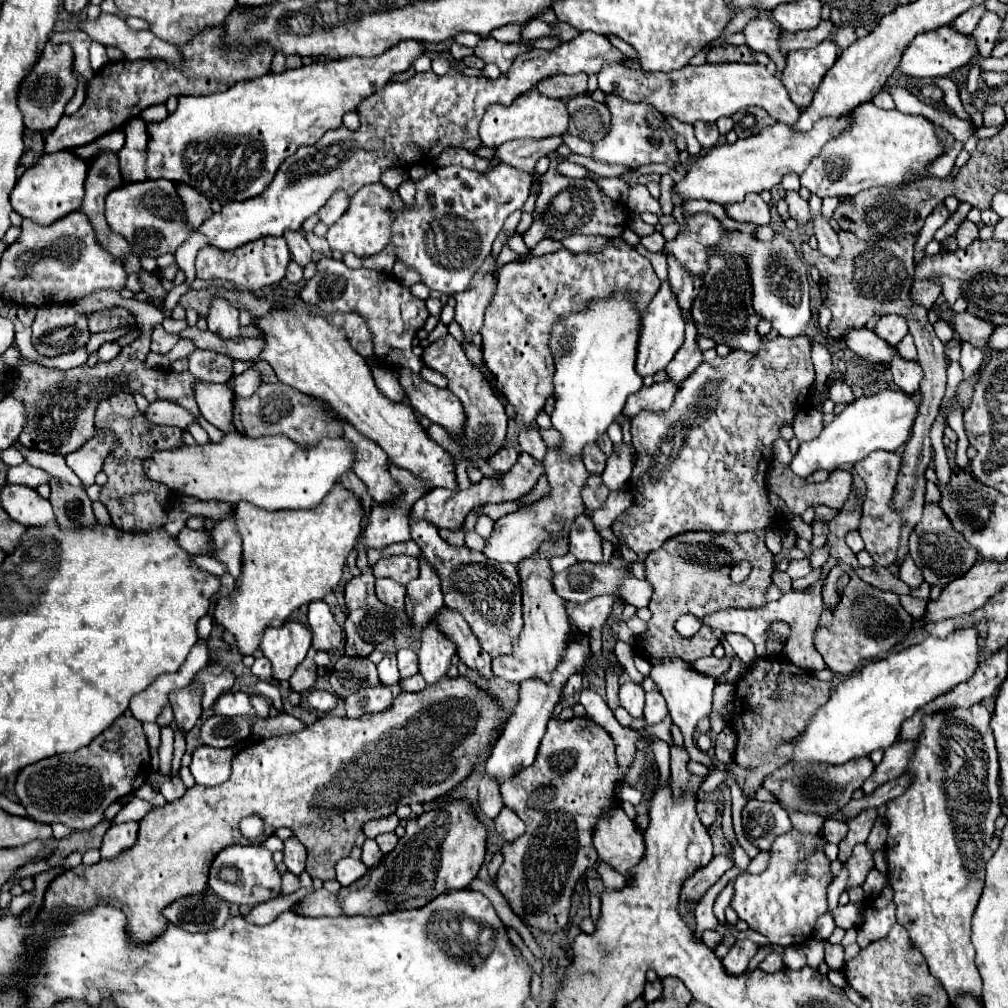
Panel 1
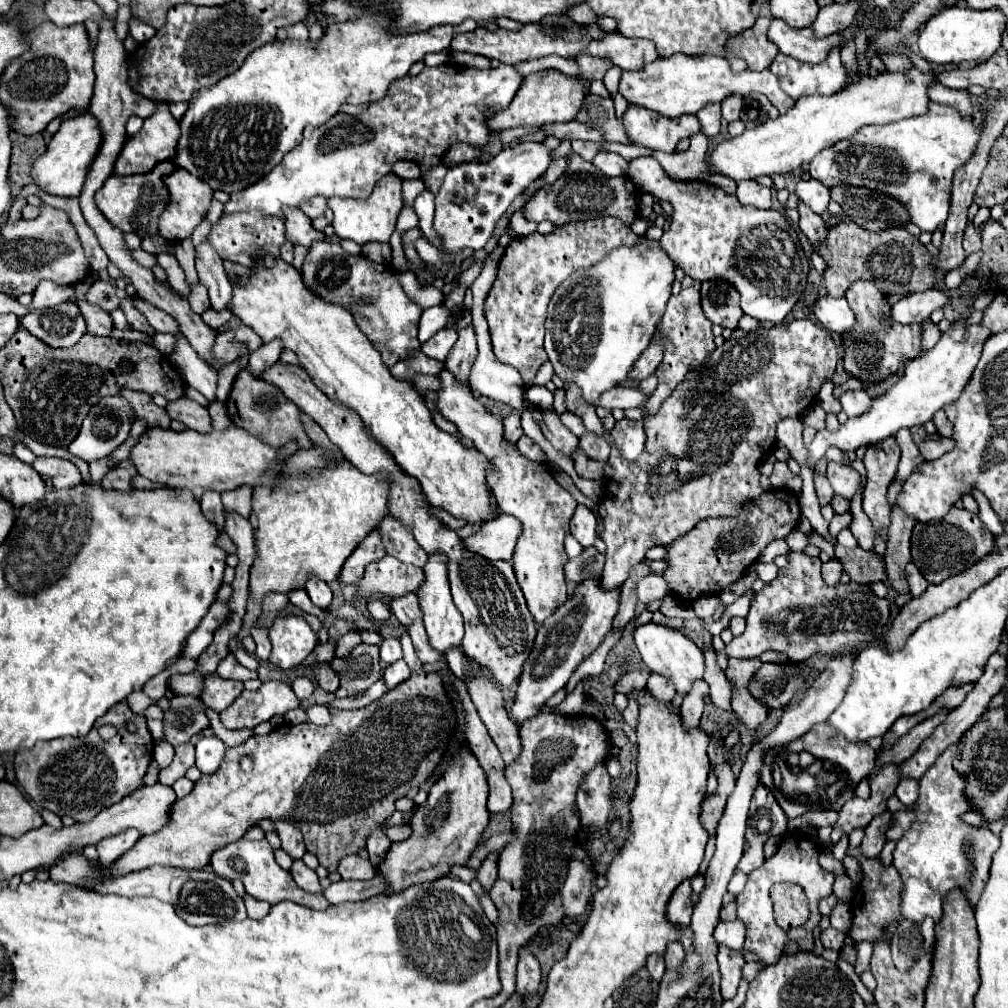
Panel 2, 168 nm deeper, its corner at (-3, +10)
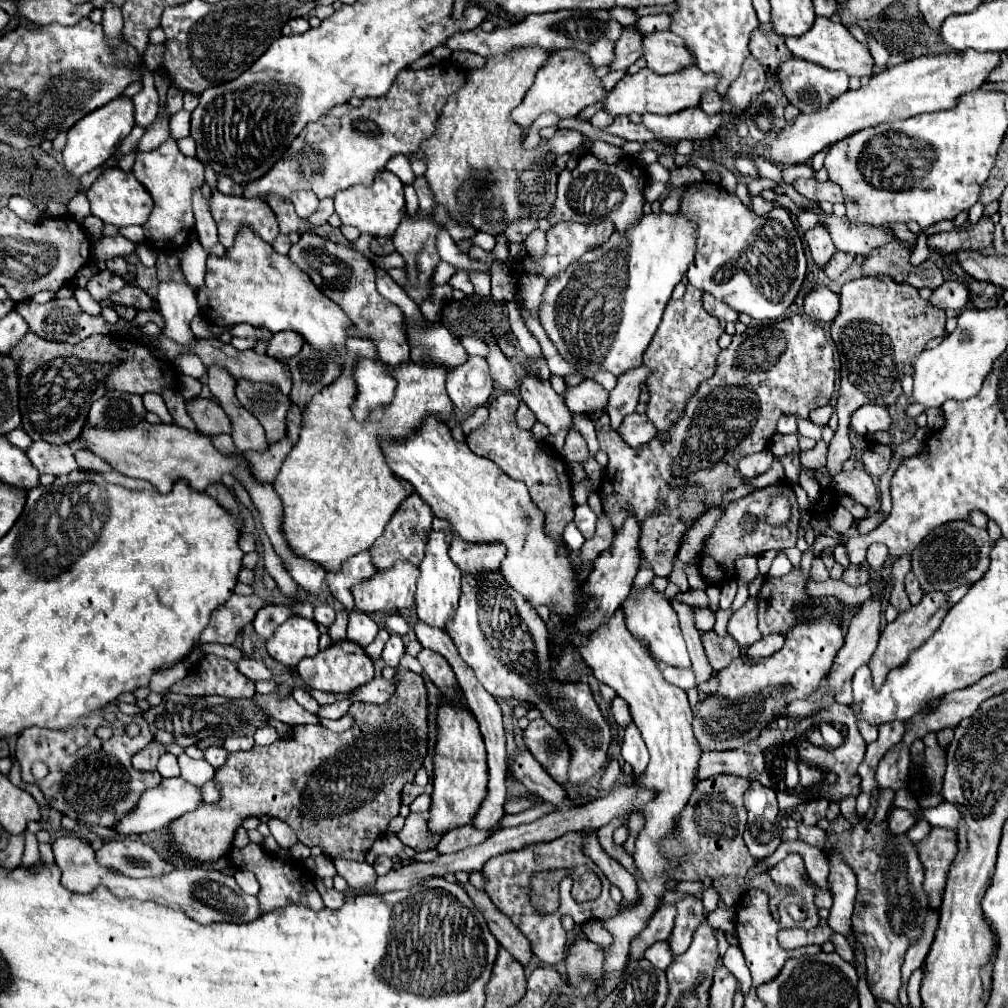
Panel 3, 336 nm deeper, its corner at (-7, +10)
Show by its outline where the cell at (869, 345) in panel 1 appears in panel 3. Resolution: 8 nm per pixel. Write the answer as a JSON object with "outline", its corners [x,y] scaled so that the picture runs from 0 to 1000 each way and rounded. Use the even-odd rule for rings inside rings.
{"outline":[[[809,284],[797,300],[799,312],[809,319],[826,319],[832,310],[832,292],[824,290],[820,284]]]}

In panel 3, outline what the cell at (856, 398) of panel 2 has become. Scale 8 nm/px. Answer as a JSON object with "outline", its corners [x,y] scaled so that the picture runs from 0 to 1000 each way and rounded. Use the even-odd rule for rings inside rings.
{"outline":[[[856,403],[844,413],[844,423],[850,431],[866,431],[884,425],[884,413],[876,403]]]}

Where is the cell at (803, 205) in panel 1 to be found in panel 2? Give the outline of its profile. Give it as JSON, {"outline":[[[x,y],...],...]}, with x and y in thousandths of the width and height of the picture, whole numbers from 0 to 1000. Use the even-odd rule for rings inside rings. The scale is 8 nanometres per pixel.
{"outline":[[[793,200],[791,204],[793,208],[793,226],[795,230],[805,238],[805,240],[811,240],[811,238],[818,238],[820,234],[820,226],[818,226],[818,220],[813,212],[809,212],[799,200]]]}

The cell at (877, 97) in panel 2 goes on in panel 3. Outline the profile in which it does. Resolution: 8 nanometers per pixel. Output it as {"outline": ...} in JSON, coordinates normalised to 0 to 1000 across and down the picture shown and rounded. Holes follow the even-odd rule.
{"outline":[[[957,50],[953,54],[939,52],[928,56],[914,56],[896,62],[888,67],[868,73],[864,81],[860,81],[852,89],[840,89],[818,109],[813,109],[809,113],[793,113],[793,117],[787,123],[781,123],[771,133],[771,137],[765,141],[765,147],[759,151],[759,155],[761,159],[773,165],[797,163],[807,153],[828,143],[830,139],[836,139],[856,127],[870,125],[872,121],[896,119],[916,111],[945,107],[955,93],[973,87],[973,83],[979,81],[981,73],[991,63],[993,63],[991,52],[967,52],[967,50]]]}

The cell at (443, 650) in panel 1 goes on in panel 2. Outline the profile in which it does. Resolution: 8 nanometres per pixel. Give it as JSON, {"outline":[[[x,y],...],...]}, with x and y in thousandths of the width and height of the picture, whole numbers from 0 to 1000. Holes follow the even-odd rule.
{"outline":[[[426,554],[426,558],[422,560],[420,565],[422,565],[422,577],[416,583],[416,585],[420,585],[420,589],[414,589],[416,603],[420,605],[420,611],[422,611],[426,639],[436,649],[441,649],[445,643],[453,643],[459,635],[459,611],[453,605],[453,601],[449,599],[449,593],[445,587],[445,577],[443,577],[443,563],[441,563],[439,554]]]}

